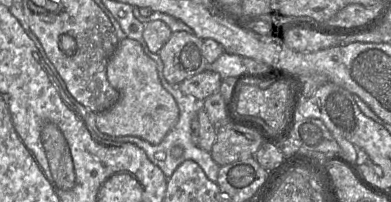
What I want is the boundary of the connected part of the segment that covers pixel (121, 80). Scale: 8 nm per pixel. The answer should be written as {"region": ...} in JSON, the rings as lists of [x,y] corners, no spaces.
{"region":[[[128,37],[119,41],[107,65],[107,79],[110,85],[119,92],[120,98],[110,109],[96,113],[96,136],[135,136],[152,145],[159,144],[177,123],[179,109],[173,96],[162,86],[155,61],[145,53],[138,41]]]}

